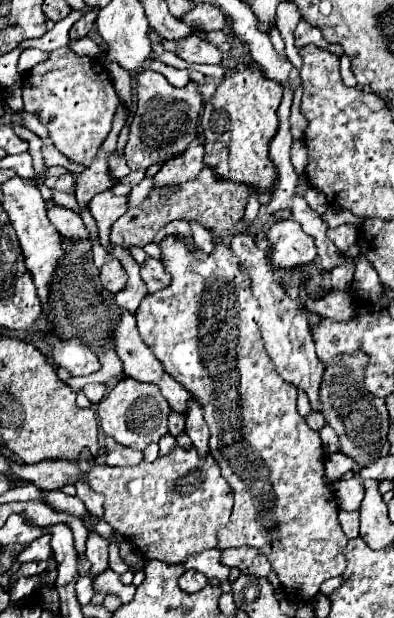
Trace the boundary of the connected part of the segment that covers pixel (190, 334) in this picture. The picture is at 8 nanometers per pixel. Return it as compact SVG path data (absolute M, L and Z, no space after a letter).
M168 235L168 237L164 237L158 243L158 247L162 251L160 253L160 261L164 265L164 271L172 277L172 281L170 281L168 287L160 289L156 293L148 293L142 299L142 303L140 303L138 311L136 311L136 323L138 323L138 333L140 333L142 341L162 361L164 369L176 381L180 381L196 399L200 399L200 403L204 407L204 419L206 419L208 429L210 429L210 455L220 465L222 477L228 481L228 485L232 487L232 493L234 493L232 519L230 519L228 527L224 527L224 531L220 531L220 543L218 543L218 547L220 549L228 549L228 547L248 545L248 547L260 549L268 557L272 569L276 571L280 583L284 585L284 589L288 593L288 599L292 599L292 601L310 601L318 593L318 589L320 589L320 585L322 585L324 579L338 577L344 571L344 567L346 567L346 559L344 559L342 549L346 547L348 537L344 535L344 531L340 527L340 521L338 521L338 503L336 503L334 491L324 481L324 459L326 459L324 443L322 443L318 431L310 429L308 423L304 421L304 417L298 413L298 409L296 409L296 387L292 387L292 383L288 383L288 381L280 379L280 375L276 375L276 369L272 367L272 361L268 359L268 353L264 351L264 341L260 339L260 329L258 329L260 309L258 309L256 297L252 295L252 289L250 289L250 275L238 263L236 255L232 255L230 247L224 245L224 243L214 243L212 253L204 253L200 247L192 245L186 237L180 237L180 235Z

